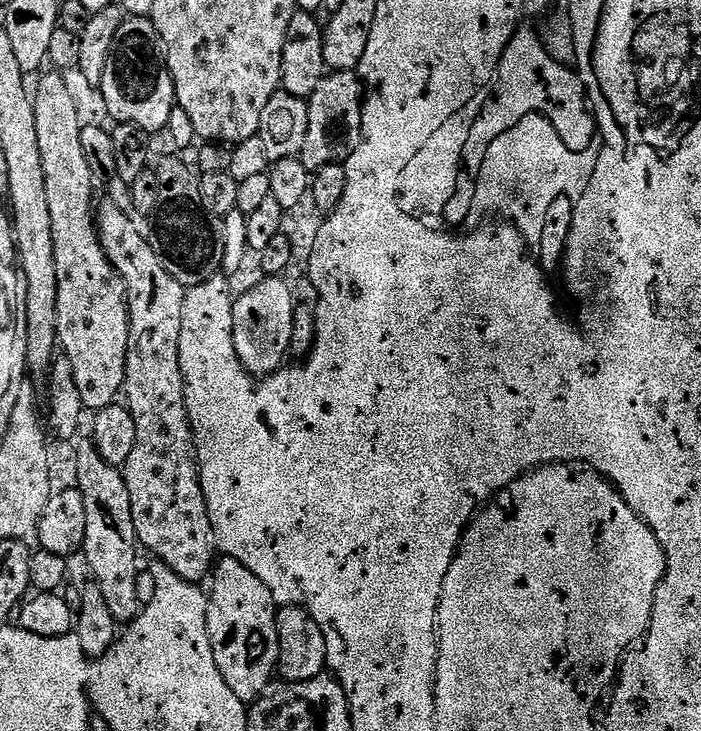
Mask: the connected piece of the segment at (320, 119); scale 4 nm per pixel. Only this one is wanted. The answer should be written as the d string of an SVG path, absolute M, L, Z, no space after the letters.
M329 71L312 95L307 97L309 106L309 133L302 159L309 170L319 170L328 164L347 161L352 151L360 145L364 127L364 101L366 88L352 72Z

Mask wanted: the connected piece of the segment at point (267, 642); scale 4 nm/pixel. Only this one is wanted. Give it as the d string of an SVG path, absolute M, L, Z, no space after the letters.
M224 559L215 565L216 585L212 590L210 589L211 608L208 612L210 642L214 646L214 662L218 662L218 670L222 670L222 678L226 678L226 686L230 686L230 690L234 690L234 694L238 694L240 700L251 702L257 700L268 689L278 672L280 663L276 621L278 605L268 585L262 582L262 578L256 576L249 565L241 560Z

